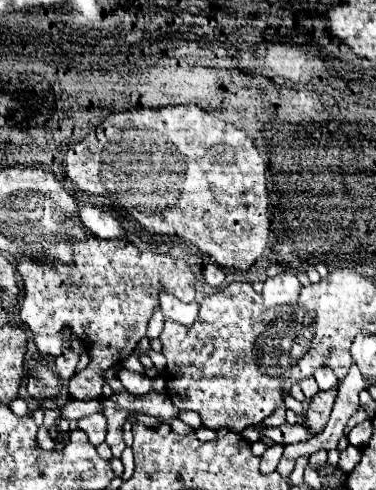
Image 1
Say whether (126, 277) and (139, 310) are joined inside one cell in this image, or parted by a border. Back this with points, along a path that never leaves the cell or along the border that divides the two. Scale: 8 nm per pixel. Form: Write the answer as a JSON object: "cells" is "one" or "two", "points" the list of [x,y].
{"cells":"one","points":[[133,306]]}

